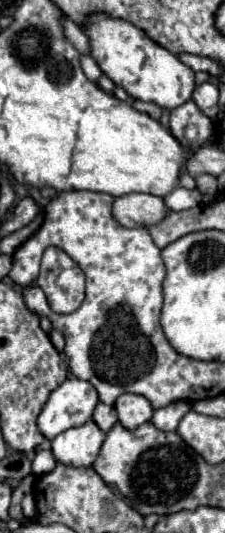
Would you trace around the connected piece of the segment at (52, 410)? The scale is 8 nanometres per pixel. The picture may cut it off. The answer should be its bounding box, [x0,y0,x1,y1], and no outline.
[38,377,98,439]

